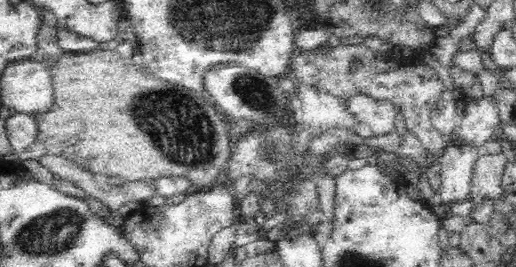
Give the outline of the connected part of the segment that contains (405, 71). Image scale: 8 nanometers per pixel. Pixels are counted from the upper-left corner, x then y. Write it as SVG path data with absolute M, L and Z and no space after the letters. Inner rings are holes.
M341 44L333 47L331 54L322 54L320 48L315 51L297 52L294 58L291 60L289 73L297 75L297 77L303 79L305 83L309 85L315 85L329 93L337 99L347 98L351 96L351 93L357 91L363 91L363 93L369 93L370 96L378 98L378 100L391 100L396 105L399 112L400 128L409 130L411 133L417 136L418 140L422 142L423 148L429 152L434 153L439 159L443 153L447 143L447 136L441 134L431 122L431 112L435 109L441 96L445 94L447 85L441 77L430 68L427 68L424 64L397 64L397 66L391 66L389 62L385 64L385 58L377 56L377 54L383 54L383 52L377 52L371 48L367 48L364 44ZM353 64L359 64L359 68L352 72L349 66Z

